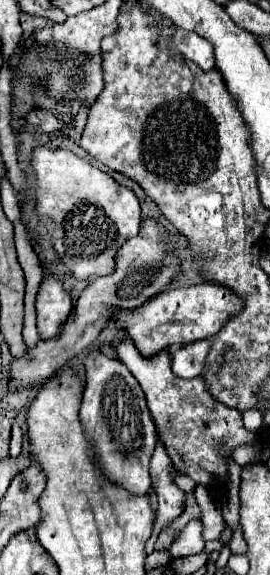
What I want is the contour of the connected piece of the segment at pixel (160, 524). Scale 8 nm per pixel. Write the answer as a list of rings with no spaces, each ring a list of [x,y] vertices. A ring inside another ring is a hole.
[[[162,473],[158,477],[152,479],[154,483],[154,491],[158,495],[158,513],[156,513],[156,523],[154,523],[154,531],[146,542],[148,554],[154,551],[154,545],[160,531],[164,531],[166,527],[172,525],[172,521],[176,517],[182,515],[184,507],[186,507],[186,495],[182,493],[182,489],[172,481],[172,475]]]

